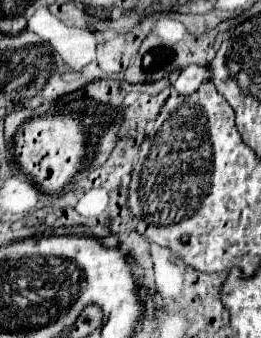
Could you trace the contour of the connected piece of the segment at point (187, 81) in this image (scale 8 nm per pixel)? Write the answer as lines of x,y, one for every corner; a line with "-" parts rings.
191,64
191,66
187,66
187,68
181,70
179,78
173,82
173,88
181,96
193,94
201,86
201,82
205,82
207,78
209,78
209,70
207,68
197,66
197,64

